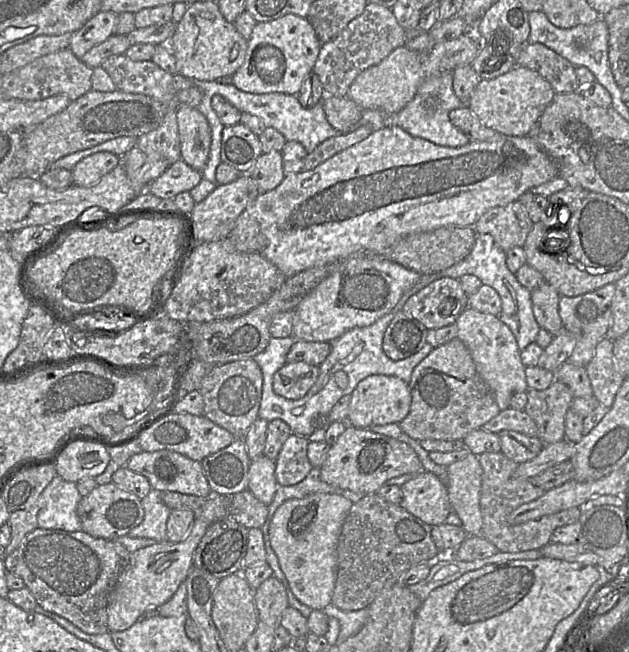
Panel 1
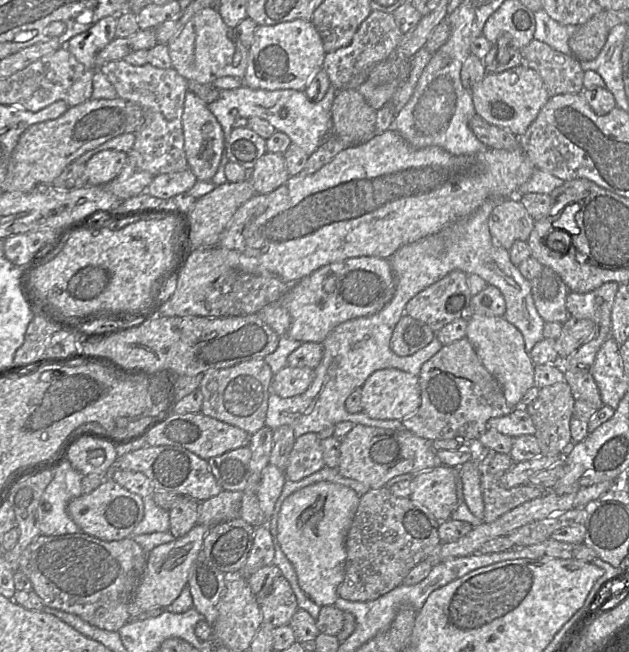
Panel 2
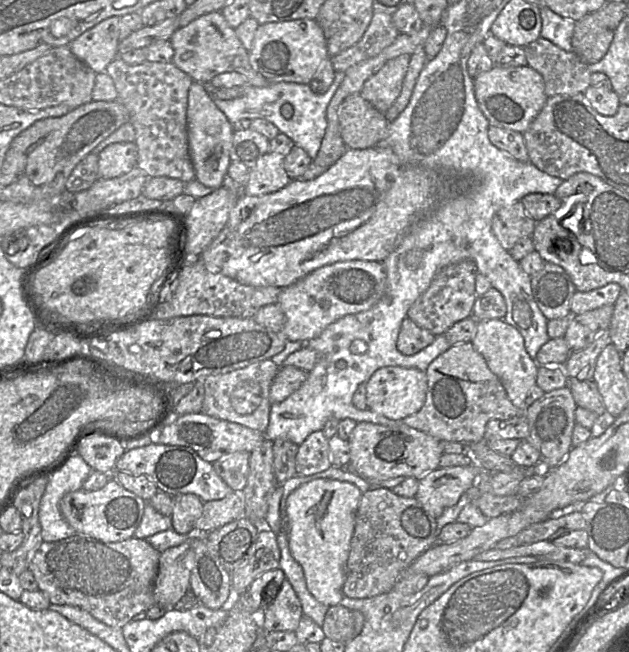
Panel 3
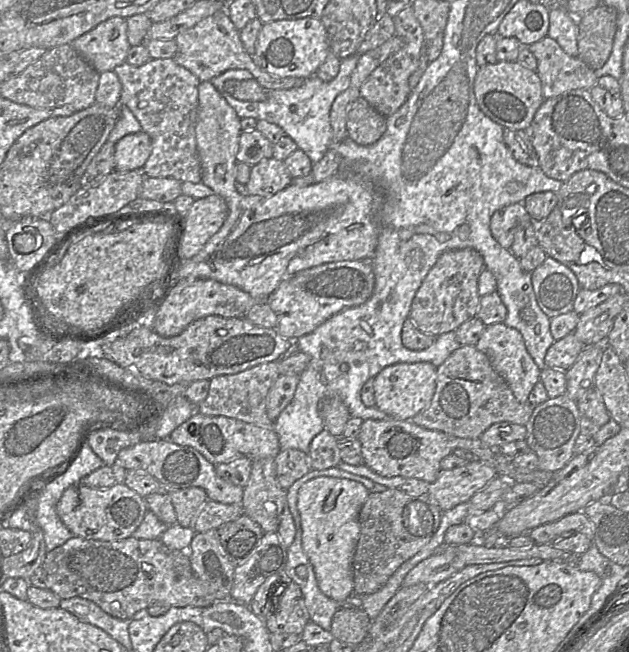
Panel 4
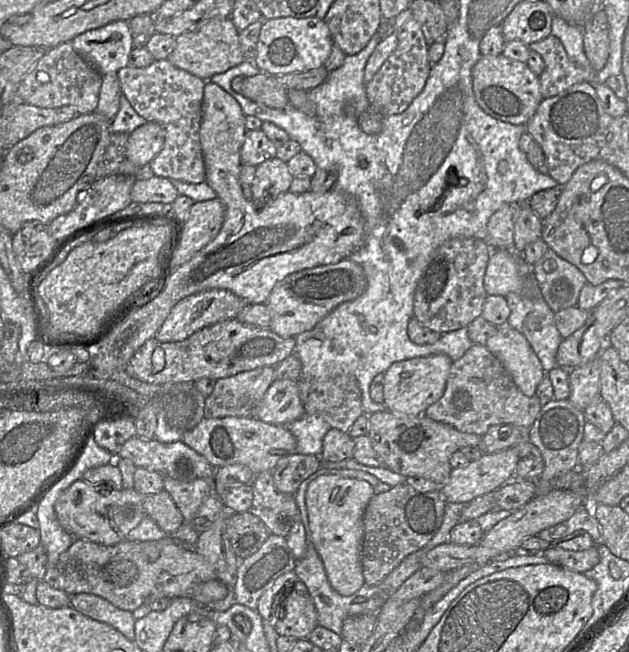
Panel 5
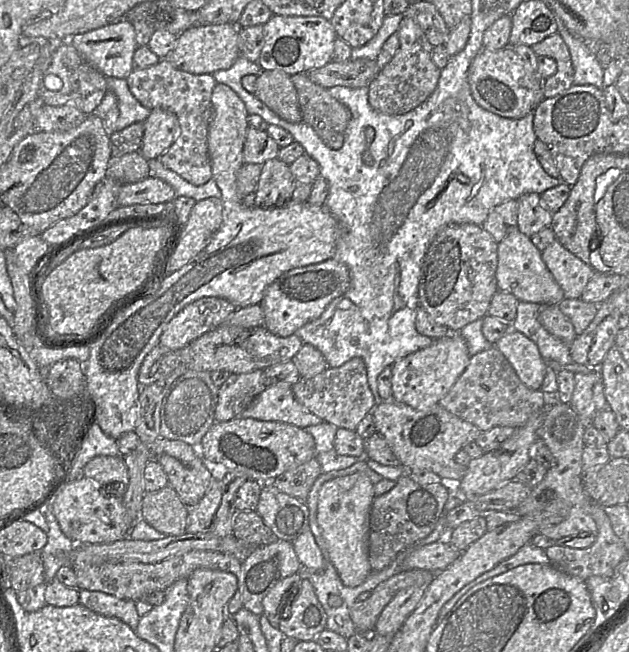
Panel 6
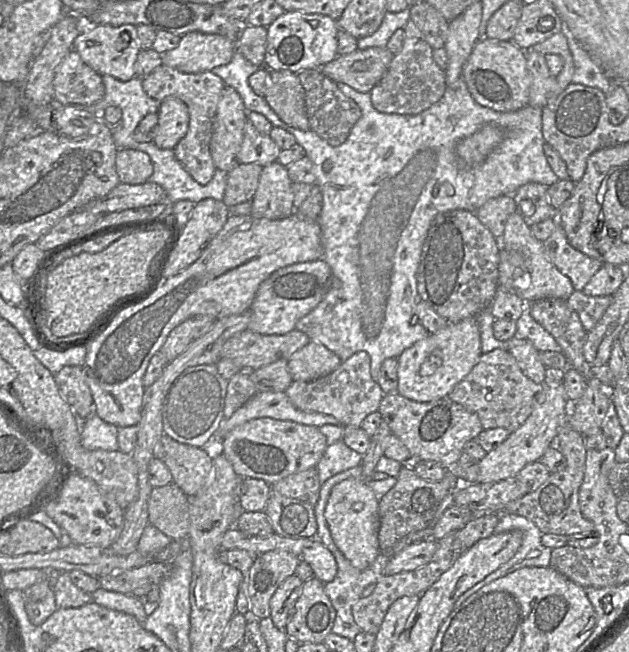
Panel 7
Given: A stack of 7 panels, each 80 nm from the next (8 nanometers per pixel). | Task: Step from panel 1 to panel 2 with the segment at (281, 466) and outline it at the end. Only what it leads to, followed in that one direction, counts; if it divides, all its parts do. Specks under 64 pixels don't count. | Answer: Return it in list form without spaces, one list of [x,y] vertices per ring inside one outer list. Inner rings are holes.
[[[306,433],[295,439],[284,470],[288,480],[299,481],[325,467],[320,442],[317,433]]]

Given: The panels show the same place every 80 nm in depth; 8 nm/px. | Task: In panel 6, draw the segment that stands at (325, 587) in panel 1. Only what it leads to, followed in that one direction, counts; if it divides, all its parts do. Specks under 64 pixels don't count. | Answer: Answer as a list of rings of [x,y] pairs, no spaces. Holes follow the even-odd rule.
[[[365,472],[325,482],[318,494],[317,523],[325,540],[329,560],[347,587],[357,587],[371,572],[368,558],[369,515],[375,498],[373,484]]]

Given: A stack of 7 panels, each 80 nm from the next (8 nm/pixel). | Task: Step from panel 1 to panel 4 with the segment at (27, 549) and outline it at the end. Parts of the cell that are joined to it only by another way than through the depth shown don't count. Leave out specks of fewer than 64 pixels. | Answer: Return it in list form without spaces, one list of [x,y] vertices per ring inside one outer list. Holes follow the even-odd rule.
[[[73,537],[48,551],[42,568],[47,573],[49,589],[60,599],[80,597],[94,602],[107,614],[123,620],[153,603],[167,603],[175,607],[207,607],[217,601],[216,592],[193,573],[188,551],[168,548],[159,539],[146,540],[128,537],[118,541],[99,541]]]

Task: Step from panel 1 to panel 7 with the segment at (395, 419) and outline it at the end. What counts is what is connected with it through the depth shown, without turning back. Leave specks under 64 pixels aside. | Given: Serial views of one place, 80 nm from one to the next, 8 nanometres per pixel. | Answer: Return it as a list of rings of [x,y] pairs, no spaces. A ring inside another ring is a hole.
[[[476,317],[447,327],[406,349],[398,359],[398,387],[401,396],[420,403],[428,403],[448,397],[479,362],[482,355],[481,333]]]

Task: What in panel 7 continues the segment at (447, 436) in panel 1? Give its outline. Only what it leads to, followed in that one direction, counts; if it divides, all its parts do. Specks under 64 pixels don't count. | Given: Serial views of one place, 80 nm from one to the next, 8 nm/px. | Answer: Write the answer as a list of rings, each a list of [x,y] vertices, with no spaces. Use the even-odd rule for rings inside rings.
[[[495,349],[482,354],[470,373],[449,393],[448,398],[475,413],[484,430],[504,428],[516,431],[530,416],[535,407],[535,397],[545,385],[537,384],[524,375],[515,358],[505,349]]]

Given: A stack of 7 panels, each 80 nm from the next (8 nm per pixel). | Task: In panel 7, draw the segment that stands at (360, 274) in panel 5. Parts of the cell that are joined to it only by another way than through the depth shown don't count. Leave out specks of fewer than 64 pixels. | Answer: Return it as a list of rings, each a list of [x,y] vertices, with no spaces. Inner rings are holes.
[[[323,259],[293,264],[273,272],[257,290],[249,309],[251,318],[248,330],[263,335],[285,335],[291,332],[296,323],[323,300],[331,280],[331,268]]]

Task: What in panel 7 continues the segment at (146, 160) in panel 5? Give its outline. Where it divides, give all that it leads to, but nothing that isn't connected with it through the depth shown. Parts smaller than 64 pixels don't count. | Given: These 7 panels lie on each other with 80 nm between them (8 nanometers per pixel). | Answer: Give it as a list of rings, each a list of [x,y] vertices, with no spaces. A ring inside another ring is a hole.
[[[168,97],[158,108],[158,126],[153,143],[161,149],[174,149],[189,128],[189,110],[177,97]]]

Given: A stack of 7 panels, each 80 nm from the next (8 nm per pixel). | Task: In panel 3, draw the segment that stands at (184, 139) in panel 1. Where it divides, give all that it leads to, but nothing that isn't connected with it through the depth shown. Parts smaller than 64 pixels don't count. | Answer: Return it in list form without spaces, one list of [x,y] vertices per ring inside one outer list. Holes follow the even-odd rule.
[[[193,82],[188,95],[187,130],[190,156],[195,169],[195,179],[212,189],[233,186],[227,177],[231,163],[230,151],[235,132],[233,124],[216,106],[214,98],[199,82]]]

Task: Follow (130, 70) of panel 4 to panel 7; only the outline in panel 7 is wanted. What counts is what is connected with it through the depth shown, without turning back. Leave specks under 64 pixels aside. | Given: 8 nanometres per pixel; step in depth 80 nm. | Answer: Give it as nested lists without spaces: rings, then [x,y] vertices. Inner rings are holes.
[[[162,64],[142,78],[142,85],[147,95],[158,102],[162,102],[168,97],[177,97],[187,105],[190,116],[189,128],[173,150],[177,160],[194,180],[201,185],[206,185],[212,180],[217,169],[210,152],[210,141],[218,103],[226,83],[212,71],[183,73]]]

